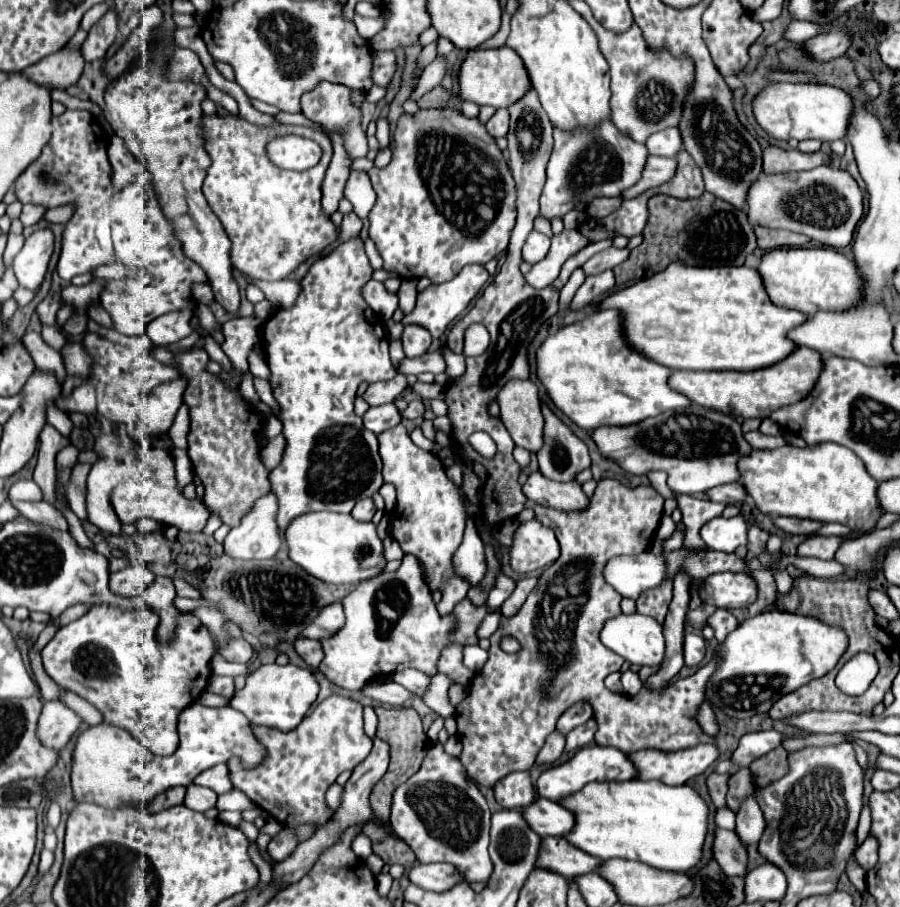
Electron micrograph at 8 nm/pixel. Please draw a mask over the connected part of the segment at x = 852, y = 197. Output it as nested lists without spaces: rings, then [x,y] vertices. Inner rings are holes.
[[[827,165],[803,173],[783,173],[775,177],[767,177],[761,173],[759,181],[751,185],[747,195],[747,217],[751,219],[751,223],[771,229],[787,229],[803,233],[811,237],[811,241],[827,247],[847,247],[853,239],[853,231],[861,215],[863,215],[863,193],[857,181],[847,171]],[[837,199],[845,201],[847,205],[845,217],[841,213],[843,207],[837,205]]]

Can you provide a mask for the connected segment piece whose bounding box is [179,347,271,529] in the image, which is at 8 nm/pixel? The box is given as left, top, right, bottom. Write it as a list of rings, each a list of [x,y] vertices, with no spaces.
[[[203,349],[179,353],[179,373],[189,379],[183,395],[189,405],[191,429],[189,429],[189,459],[195,473],[205,485],[203,503],[207,509],[231,529],[251,511],[255,501],[271,491],[269,469],[261,459],[261,435],[267,417],[259,415],[251,405],[241,399],[241,393],[229,387],[219,375],[207,371],[209,355]]]

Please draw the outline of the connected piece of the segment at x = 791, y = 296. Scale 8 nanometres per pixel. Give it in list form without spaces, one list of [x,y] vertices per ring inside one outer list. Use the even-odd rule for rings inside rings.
[[[775,249],[761,257],[759,273],[763,273],[771,301],[781,307],[797,309],[809,317],[819,311],[849,311],[863,301],[865,279],[855,261],[835,249]]]

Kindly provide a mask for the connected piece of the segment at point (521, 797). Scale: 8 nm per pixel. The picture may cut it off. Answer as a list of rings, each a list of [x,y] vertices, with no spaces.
[[[529,771],[511,773],[507,779],[493,787],[495,799],[503,809],[525,809],[535,801],[535,787]]]

